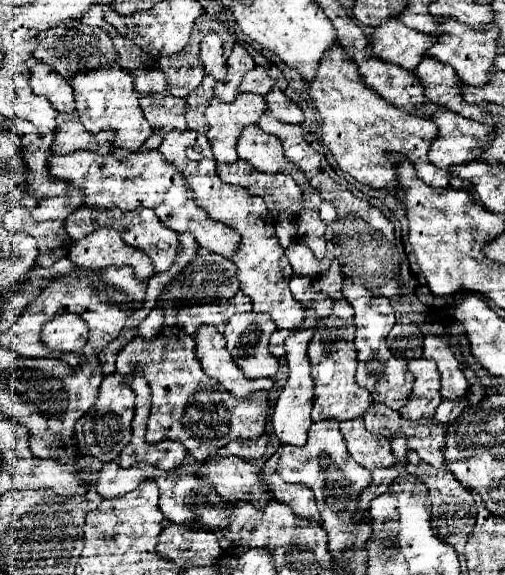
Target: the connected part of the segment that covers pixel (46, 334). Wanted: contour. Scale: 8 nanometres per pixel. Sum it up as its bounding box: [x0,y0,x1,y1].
[41,313,89,351]

